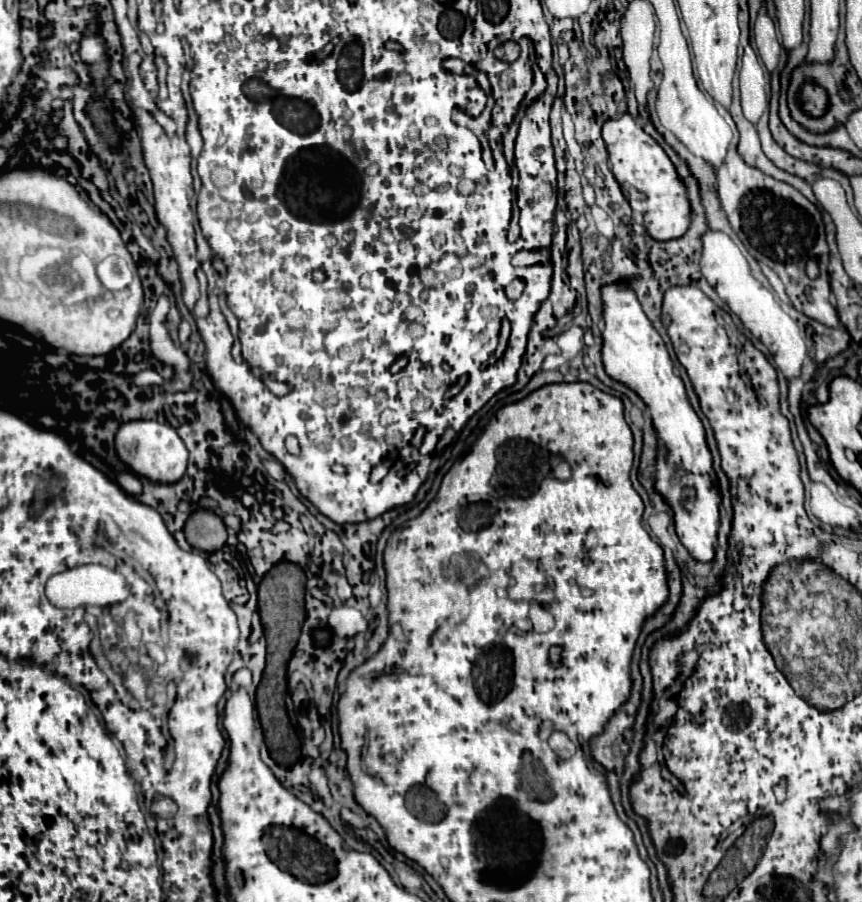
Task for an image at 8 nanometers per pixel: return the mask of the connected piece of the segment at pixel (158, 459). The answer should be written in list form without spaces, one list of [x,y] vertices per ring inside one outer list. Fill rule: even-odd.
[[[135,420],[123,424],[115,434],[115,450],[119,458],[139,476],[145,476],[153,482],[173,484],[187,470],[187,448],[179,438],[177,430],[169,424],[159,424],[155,420]]]

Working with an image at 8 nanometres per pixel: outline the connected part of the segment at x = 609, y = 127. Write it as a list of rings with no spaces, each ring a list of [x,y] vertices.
[[[631,114],[609,118],[603,124],[603,140],[609,152],[611,172],[631,208],[643,214],[643,226],[647,234],[655,240],[673,240],[683,236],[689,228],[689,200],[663,148],[643,132],[643,128],[631,118]]]

